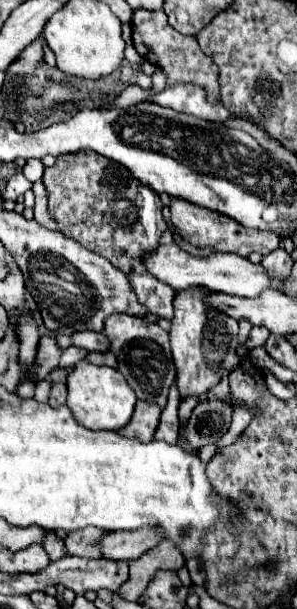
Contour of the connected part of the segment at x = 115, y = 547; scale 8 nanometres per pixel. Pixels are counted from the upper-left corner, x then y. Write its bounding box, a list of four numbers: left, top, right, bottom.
[97,529,163,561]

